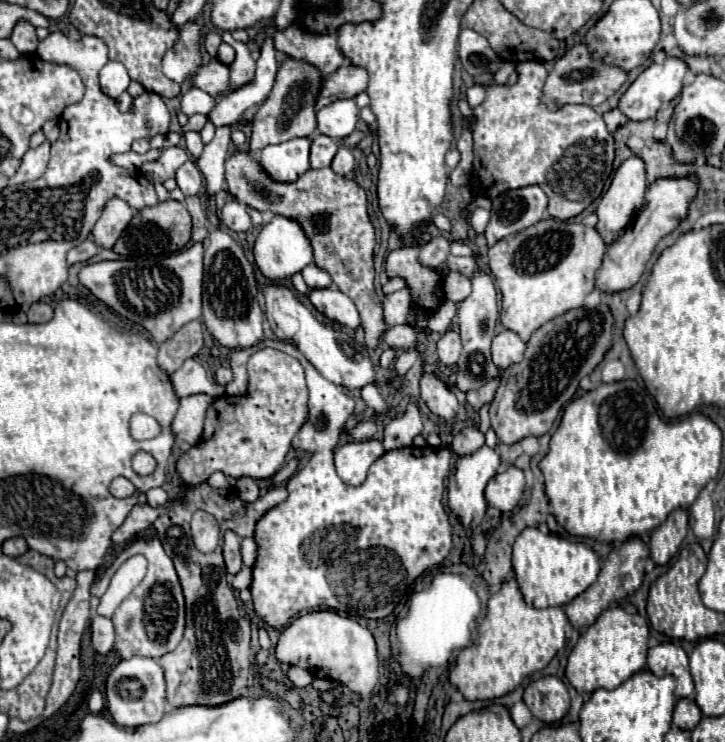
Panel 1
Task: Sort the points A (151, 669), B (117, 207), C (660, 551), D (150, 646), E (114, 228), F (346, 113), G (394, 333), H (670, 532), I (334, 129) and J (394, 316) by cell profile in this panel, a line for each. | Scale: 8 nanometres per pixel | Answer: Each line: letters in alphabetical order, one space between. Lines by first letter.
A
B E
C H
D
F I
G
J

